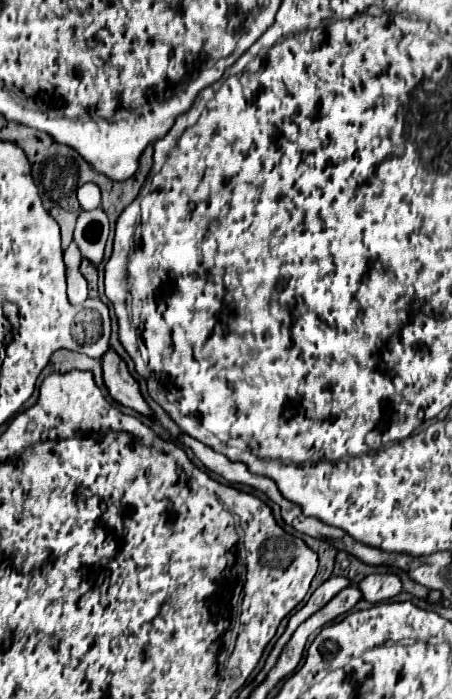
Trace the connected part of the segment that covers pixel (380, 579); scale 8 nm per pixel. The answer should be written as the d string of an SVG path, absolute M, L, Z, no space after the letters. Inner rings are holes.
M371 574L371 576L363 578L357 586L359 586L363 598L371 604L395 598L397 594L403 592L403 584L395 574Z

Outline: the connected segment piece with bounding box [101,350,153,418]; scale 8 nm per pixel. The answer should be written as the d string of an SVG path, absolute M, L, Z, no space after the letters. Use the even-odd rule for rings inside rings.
M109 350L103 360L103 378L105 378L105 386L111 394L111 398L147 418L153 418L153 410L147 406L147 402L143 400L141 392L139 392L139 384L137 380L131 376L127 364L117 356L115 350Z

